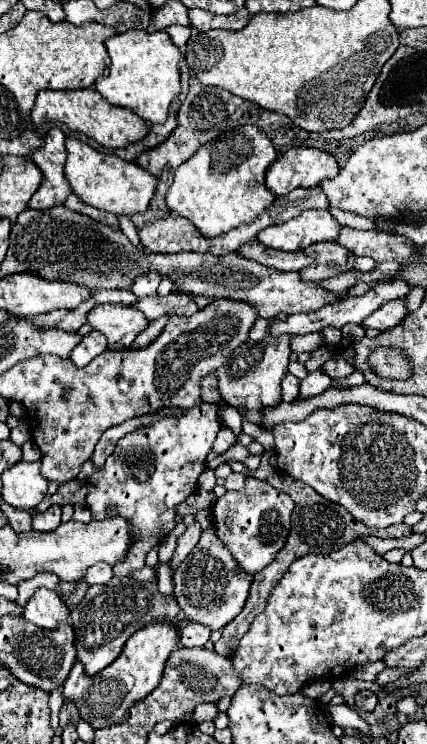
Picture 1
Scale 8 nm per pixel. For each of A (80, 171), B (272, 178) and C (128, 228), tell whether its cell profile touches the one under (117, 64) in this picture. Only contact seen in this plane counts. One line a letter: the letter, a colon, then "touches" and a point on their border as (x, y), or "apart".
A: apart
B: apart
C: apart

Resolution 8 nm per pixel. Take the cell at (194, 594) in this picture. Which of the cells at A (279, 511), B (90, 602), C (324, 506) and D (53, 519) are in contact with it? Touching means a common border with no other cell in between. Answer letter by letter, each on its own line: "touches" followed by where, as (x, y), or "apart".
A: touches (230, 552)
B: touches (178, 604)
C: touches (243, 606)
D: apart

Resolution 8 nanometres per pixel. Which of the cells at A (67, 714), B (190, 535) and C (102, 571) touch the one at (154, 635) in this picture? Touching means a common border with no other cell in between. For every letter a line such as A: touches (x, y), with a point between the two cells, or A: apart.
A: touches (75, 707)
B: apart
C: apart

